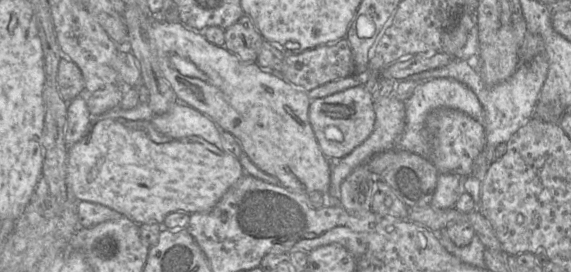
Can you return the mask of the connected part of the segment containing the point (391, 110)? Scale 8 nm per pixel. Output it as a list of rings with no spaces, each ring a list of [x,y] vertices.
[[[394,95],[374,101],[376,120],[371,135],[345,157],[331,161],[328,195],[340,198],[343,180],[358,166],[383,151],[393,149],[406,124],[405,102]]]

